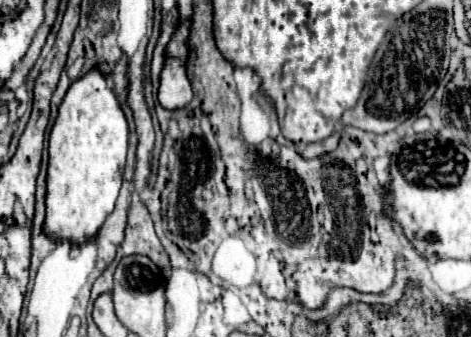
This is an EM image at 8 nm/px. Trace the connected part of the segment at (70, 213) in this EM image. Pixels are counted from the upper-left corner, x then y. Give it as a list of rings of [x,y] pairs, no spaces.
[[[93,67],[89,73],[85,73],[83,77],[79,77],[77,81],[71,83],[61,107],[59,107],[59,115],[55,119],[55,125],[51,129],[51,135],[49,135],[49,171],[47,171],[47,217],[45,217],[45,225],[43,225],[43,231],[51,237],[51,239],[67,239],[67,241],[85,241],[85,237],[93,237],[99,227],[103,225],[105,217],[113,211],[113,205],[115,205],[115,199],[119,195],[119,189],[121,189],[121,181],[123,181],[123,169],[125,169],[125,157],[127,157],[127,147],[129,147],[129,123],[127,123],[127,117],[119,105],[119,99],[117,99],[117,93],[113,91],[113,87],[107,83],[107,75],[99,69],[99,67]]]

